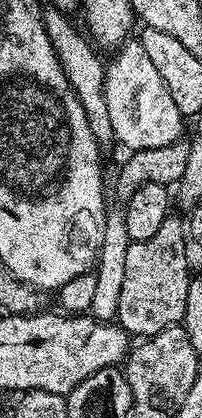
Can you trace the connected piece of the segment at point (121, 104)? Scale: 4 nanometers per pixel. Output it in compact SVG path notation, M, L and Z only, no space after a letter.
M131 38L114 55L116 56L105 65L105 100L108 102L114 140L130 152L160 148L181 141L186 118L177 109L164 78L157 73L142 42Z

